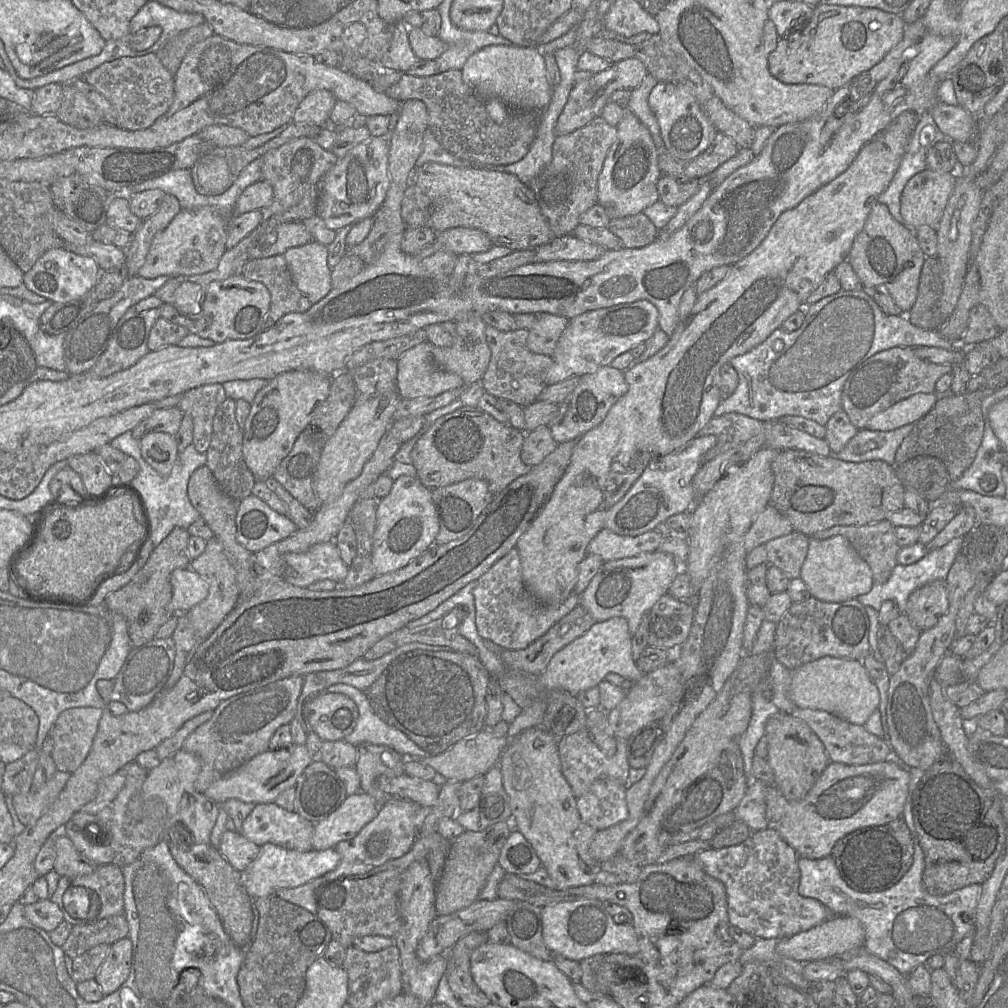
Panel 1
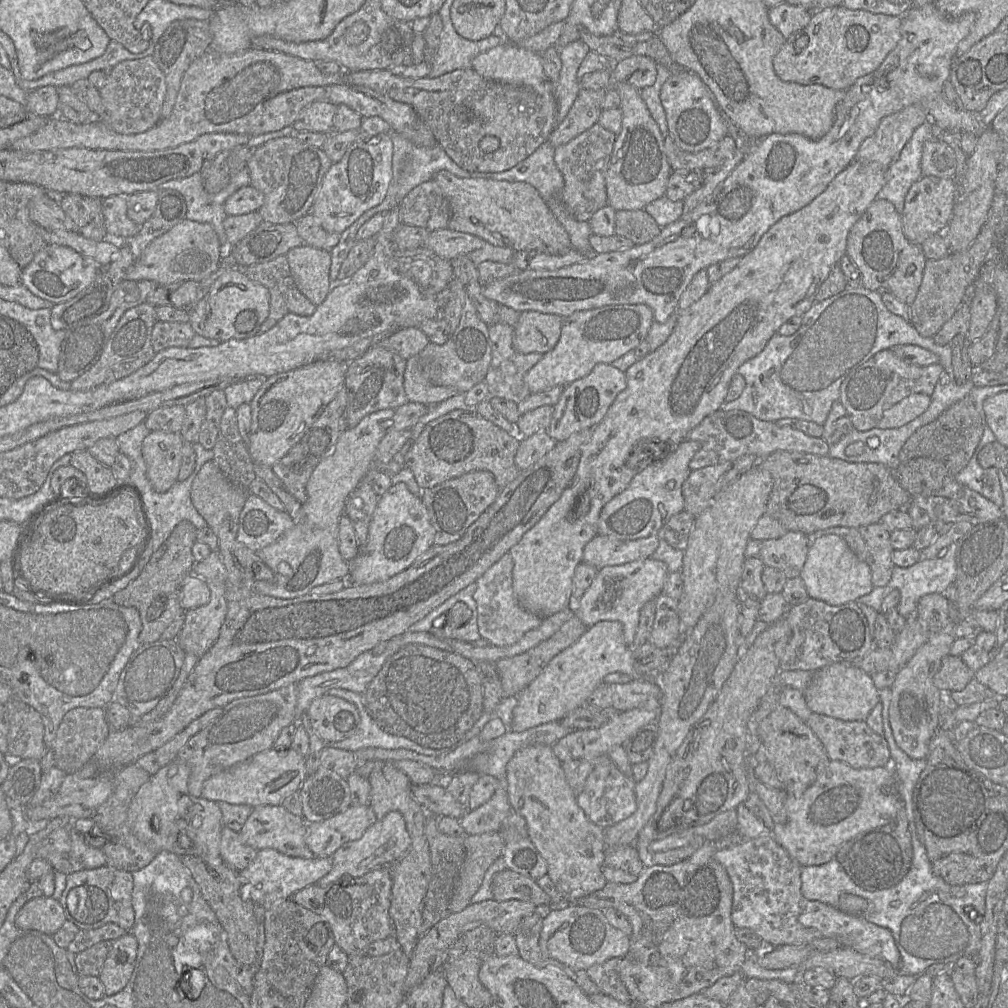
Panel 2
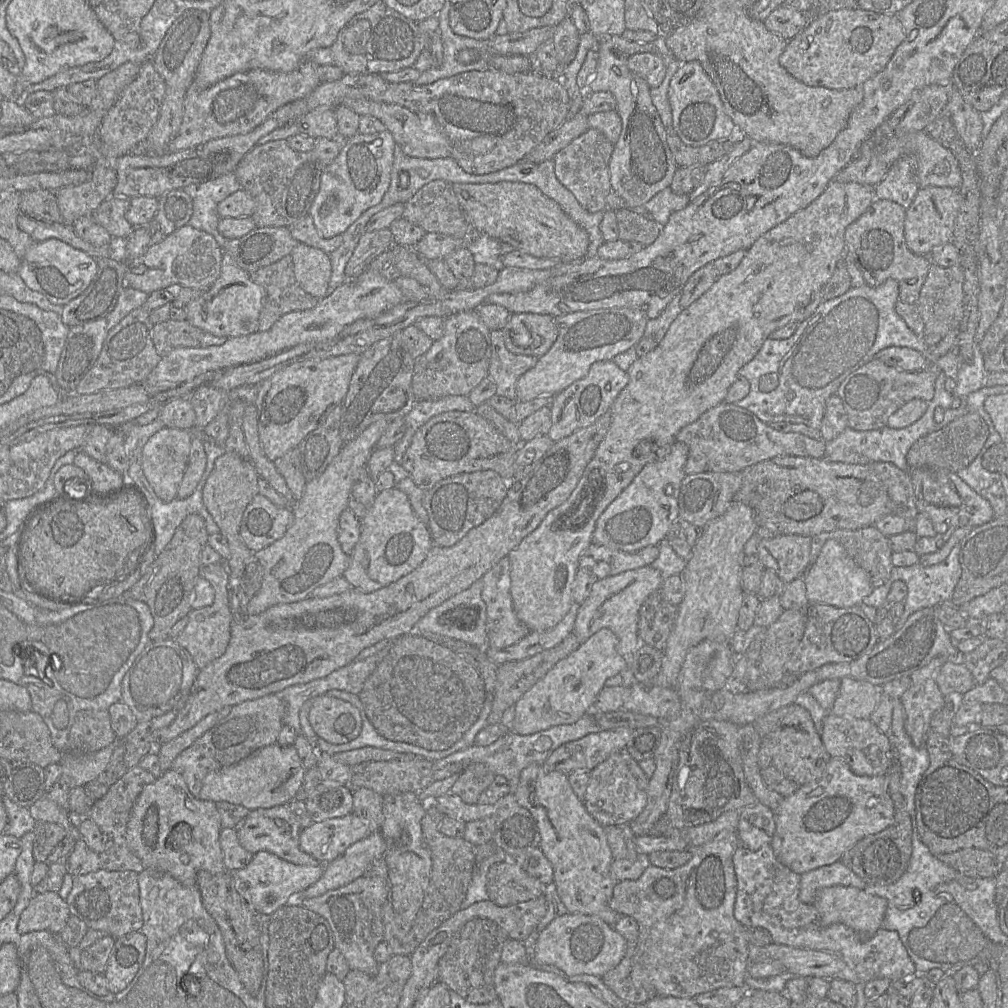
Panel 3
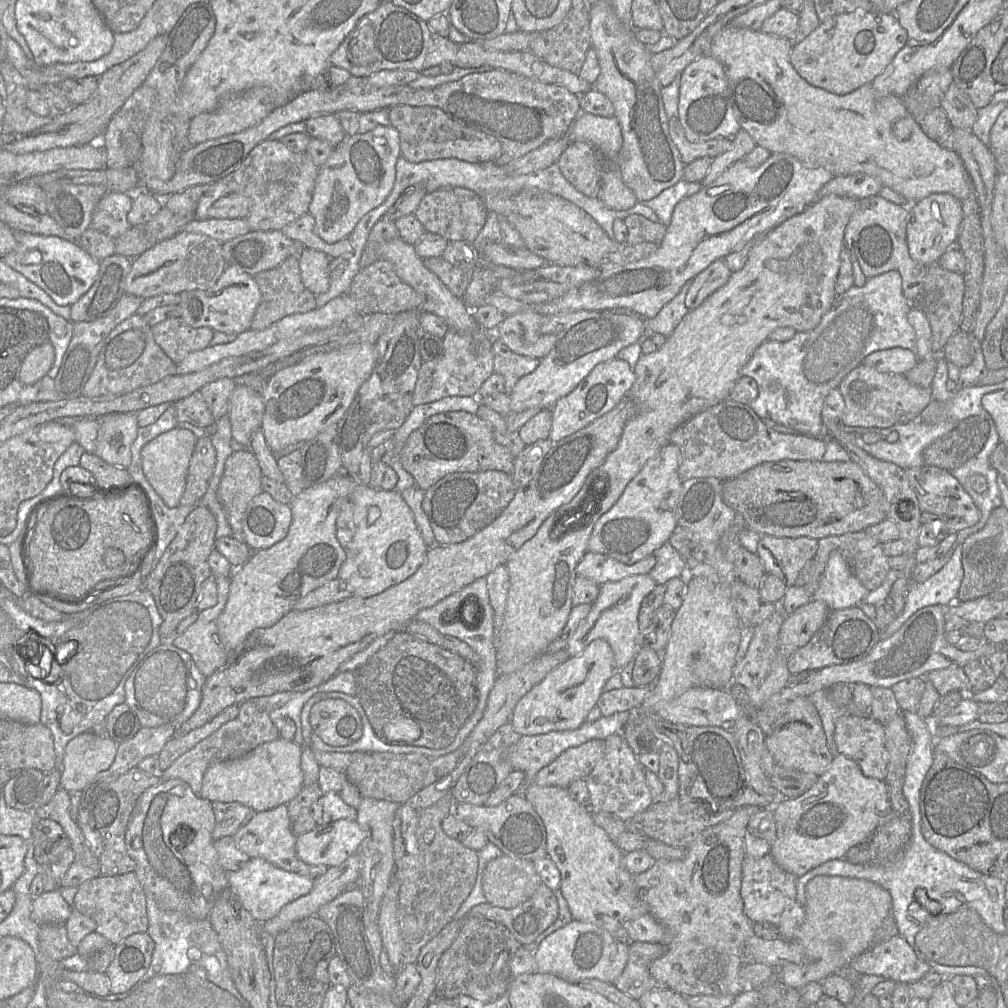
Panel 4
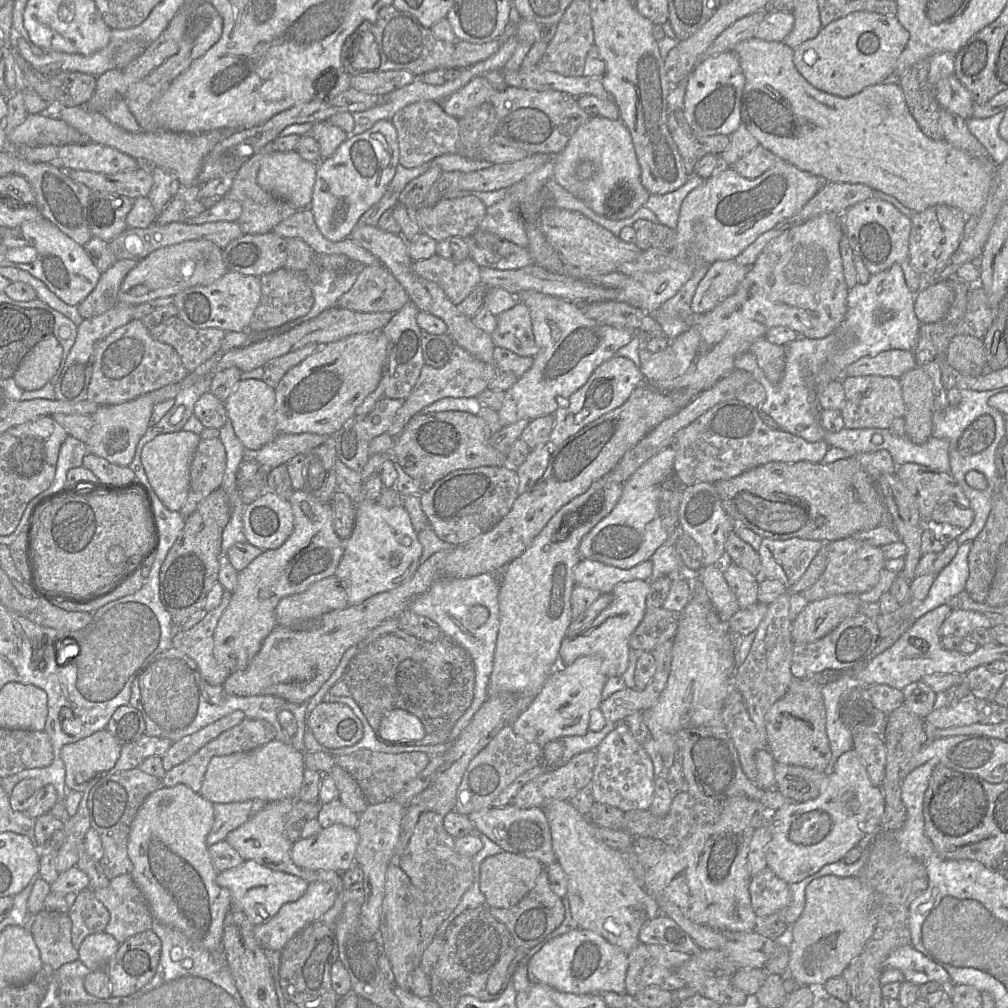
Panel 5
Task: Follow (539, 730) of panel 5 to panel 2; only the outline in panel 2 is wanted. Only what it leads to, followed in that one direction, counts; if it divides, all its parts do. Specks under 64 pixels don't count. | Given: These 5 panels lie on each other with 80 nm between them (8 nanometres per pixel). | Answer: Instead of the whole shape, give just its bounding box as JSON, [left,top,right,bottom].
[510,621,652,732]

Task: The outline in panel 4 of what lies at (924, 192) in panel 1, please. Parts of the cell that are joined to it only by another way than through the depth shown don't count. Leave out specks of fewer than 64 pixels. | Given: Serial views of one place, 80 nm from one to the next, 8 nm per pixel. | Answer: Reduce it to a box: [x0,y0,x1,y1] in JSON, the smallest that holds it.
[907,193,963,267]

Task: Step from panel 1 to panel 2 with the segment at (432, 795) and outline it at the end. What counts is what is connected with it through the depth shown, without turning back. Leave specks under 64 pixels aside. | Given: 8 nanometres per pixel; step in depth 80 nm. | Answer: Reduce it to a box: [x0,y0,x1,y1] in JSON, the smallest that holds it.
[411,783,468,819]

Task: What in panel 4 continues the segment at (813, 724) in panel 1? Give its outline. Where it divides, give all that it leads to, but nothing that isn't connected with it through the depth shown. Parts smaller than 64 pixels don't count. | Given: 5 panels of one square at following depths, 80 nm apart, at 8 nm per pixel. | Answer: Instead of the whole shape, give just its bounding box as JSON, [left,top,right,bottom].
[835,714,887,780]

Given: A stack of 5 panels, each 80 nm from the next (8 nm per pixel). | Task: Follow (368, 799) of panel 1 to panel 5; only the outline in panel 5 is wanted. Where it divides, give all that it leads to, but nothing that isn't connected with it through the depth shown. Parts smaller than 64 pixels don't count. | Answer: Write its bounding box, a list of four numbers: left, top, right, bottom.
[291,824,358,872]

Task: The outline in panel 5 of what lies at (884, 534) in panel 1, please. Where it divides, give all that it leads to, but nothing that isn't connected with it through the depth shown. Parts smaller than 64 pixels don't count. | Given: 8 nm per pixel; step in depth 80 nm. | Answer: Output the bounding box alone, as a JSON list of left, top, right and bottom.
[801,536,886,602]

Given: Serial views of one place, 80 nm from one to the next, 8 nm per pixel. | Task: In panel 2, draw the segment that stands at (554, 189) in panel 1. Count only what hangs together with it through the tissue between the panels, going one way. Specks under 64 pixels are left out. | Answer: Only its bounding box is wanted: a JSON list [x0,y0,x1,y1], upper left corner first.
[554,123,616,221]

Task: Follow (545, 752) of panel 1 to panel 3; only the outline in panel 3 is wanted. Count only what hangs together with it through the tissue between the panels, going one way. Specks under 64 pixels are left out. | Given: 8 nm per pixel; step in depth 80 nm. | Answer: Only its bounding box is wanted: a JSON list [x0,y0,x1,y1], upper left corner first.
[513,764,621,927]

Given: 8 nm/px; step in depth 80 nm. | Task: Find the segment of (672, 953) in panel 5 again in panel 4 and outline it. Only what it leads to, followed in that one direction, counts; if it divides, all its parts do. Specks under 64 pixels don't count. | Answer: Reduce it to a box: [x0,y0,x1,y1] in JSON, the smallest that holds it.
[614,942,667,1000]

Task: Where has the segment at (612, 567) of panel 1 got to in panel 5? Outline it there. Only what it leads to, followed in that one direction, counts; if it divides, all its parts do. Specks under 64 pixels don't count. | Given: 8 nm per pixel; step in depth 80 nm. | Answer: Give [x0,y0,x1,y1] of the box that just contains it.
[559,580,651,678]

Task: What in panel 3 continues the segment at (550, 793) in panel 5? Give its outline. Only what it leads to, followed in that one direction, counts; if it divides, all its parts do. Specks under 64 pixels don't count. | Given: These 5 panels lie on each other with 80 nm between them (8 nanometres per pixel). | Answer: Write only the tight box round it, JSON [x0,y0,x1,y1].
[543,727,633,773]

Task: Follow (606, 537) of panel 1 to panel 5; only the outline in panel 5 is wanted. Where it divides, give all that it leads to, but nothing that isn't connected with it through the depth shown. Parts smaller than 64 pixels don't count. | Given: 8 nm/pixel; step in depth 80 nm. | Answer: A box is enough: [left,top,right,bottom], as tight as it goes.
[574,559,652,594]

